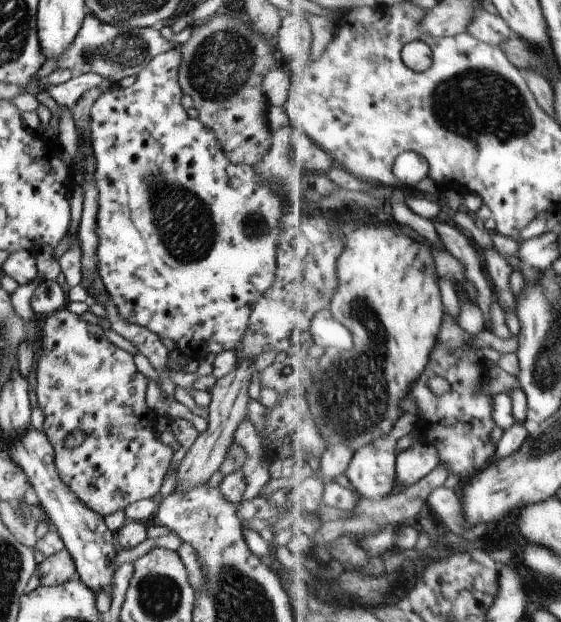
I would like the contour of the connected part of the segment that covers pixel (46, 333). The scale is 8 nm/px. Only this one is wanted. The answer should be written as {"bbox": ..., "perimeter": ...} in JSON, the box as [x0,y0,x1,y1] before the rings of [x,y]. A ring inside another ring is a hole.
{"bbox":[32,307,174,517],"perimeter":[[[65,307],[40,319],[39,339],[41,355],[37,358],[32,402],[43,413],[42,428],[53,449],[57,477],[87,509],[101,517],[123,510],[139,499],[149,499],[159,494],[174,452],[157,437],[158,415],[145,404],[147,379],[137,372],[132,355],[111,344],[100,326],[85,323]],[[77,429],[81,429],[85,437],[79,446],[69,449],[65,439]]]}

